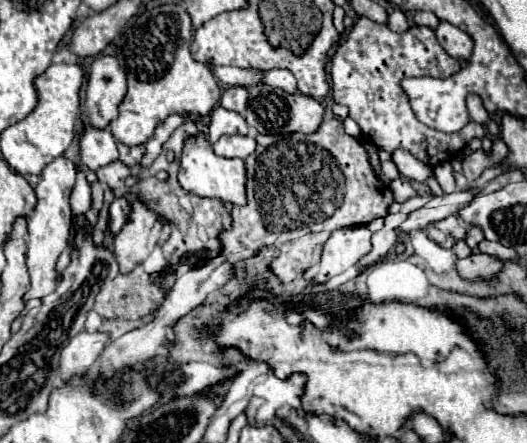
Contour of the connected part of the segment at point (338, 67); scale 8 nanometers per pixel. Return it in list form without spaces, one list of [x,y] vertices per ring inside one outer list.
[[[358,18],[356,24],[352,26],[348,38],[336,48],[332,56],[332,66],[330,66],[330,76],[332,76],[332,94],[334,100],[350,108],[350,118],[358,122],[360,130],[364,136],[368,136],[378,148],[386,152],[394,152],[396,148],[404,148],[410,154],[414,154],[418,160],[426,162],[428,166],[438,166],[442,162],[450,162],[458,156],[458,152],[472,140],[472,138],[484,138],[486,130],[480,128],[476,122],[468,122],[460,132],[448,134],[448,132],[438,132],[434,128],[422,126],[414,112],[410,110],[408,98],[400,88],[400,80],[406,76],[432,76],[432,78],[448,78],[460,70],[460,62],[444,52],[444,48],[438,44],[434,30],[424,28],[424,26],[410,26],[406,32],[398,34],[392,32],[386,24],[378,24],[370,18]]]

